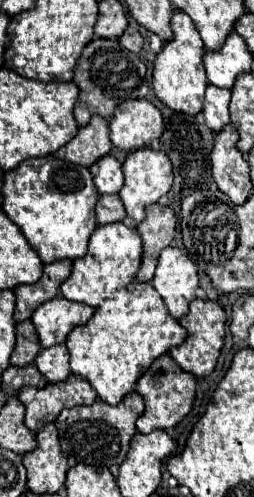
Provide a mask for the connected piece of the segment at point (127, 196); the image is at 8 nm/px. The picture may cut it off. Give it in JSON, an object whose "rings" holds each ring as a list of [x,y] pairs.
{"rings":[[[136,149],[126,157],[122,171],[124,171],[124,187],[120,189],[120,199],[126,207],[126,215],[134,223],[140,223],[144,219],[144,207],[156,203],[172,187],[172,163],[164,151]]]}

